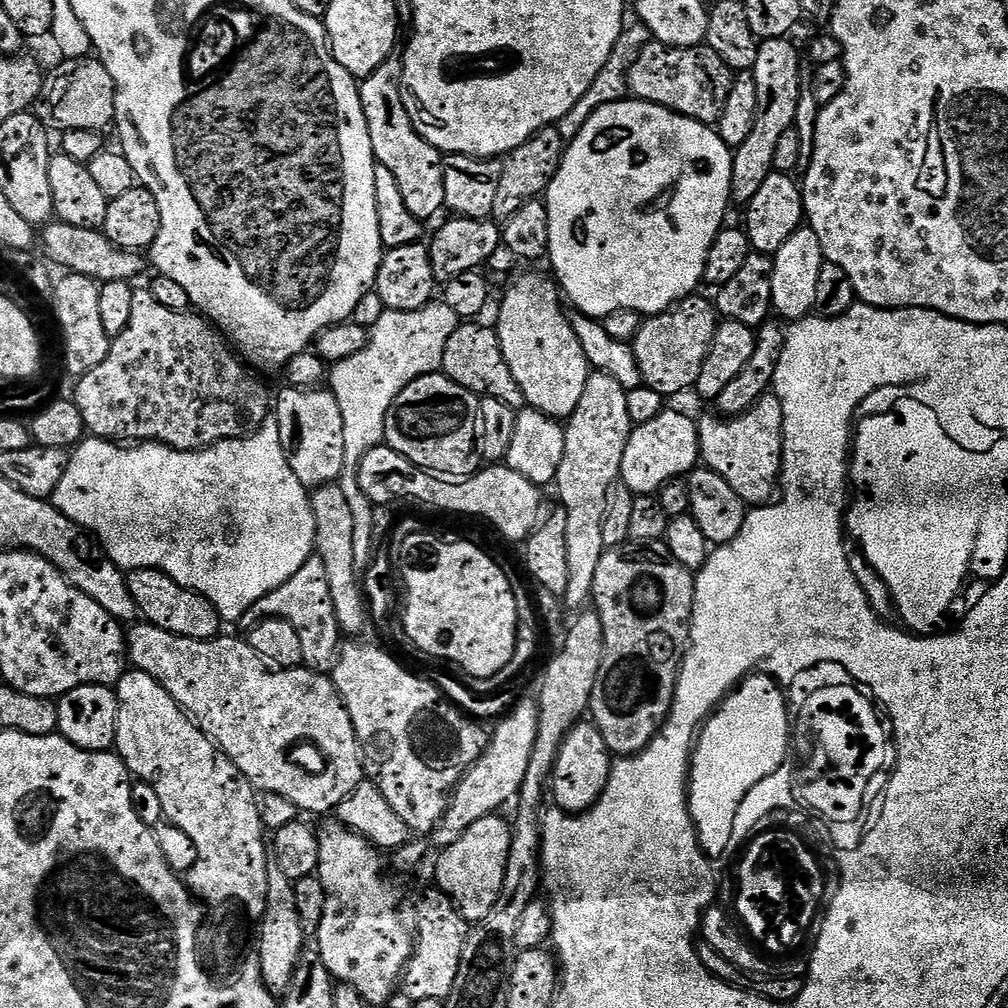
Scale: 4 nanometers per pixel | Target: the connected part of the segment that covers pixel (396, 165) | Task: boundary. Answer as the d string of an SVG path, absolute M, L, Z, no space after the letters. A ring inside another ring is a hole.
M391 55L369 77L362 80L359 85L360 101L366 114L366 126L377 164L386 166L386 170L394 174L398 190L402 190L402 199L406 201L410 214L414 214L414 218L422 222L428 222L431 216L438 215L444 208L444 161L440 149L421 138L416 132L414 122L410 122L400 83L403 73L403 59L399 55Z

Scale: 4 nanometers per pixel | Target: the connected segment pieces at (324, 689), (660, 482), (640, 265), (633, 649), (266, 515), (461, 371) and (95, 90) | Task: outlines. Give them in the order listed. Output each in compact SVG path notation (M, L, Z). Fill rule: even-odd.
M136 622L127 629L126 643L131 667L135 671L150 674L150 678L157 680L166 694L174 698L178 707L188 713L190 719L216 743L216 747L227 754L228 760L238 766L238 770L251 782L252 787L261 793L282 795L304 814L335 813L340 803L350 798L358 785L365 783L364 757L360 754L354 722L350 722L350 714L336 685L327 675L312 672L303 666L264 672L266 661L248 645L247 639L235 640L227 634L221 634L215 640L195 640L175 636L147 622ZM292 736L296 740L309 740L324 751L324 756L328 759L324 772L311 776L310 773L300 772L294 765L285 763Z
M665 410L658 414L658 418L633 427L626 442L626 454L622 454L620 480L623 487L636 496L651 496L659 493L671 480L687 477L700 459L697 421L684 412Z
M625 98L594 110L586 126L582 126L578 135L565 147L564 156L546 193L550 218L550 246L546 260L547 263L552 263L551 275L566 297L567 303L572 303L571 307L575 311L593 318L609 316L614 314L614 310L634 310L642 318L647 318L657 316L667 308L674 307L680 300L693 295L699 289L696 287L701 287L706 270L706 254L710 254L714 238L721 228L725 227L724 215L732 204L732 153L733 149L728 148L726 142L722 142L715 127L645 100Z
M624 542L619 546L609 547L602 554L602 562L598 562L598 571L594 573L594 610L602 618L604 627L604 657L602 658L602 670L598 670L598 682L594 682L594 694L590 705L590 720L602 730L602 738L606 738L606 746L613 757L636 756L642 749L648 747L655 736L660 733L660 728L666 722L666 718L672 709L672 699L676 693L676 679L680 676L680 665L684 662L684 654L688 650L688 637L692 635L692 607L694 606L694 594L696 593L696 581L693 573L686 566L679 564L667 551L653 546L651 543Z
M275 418L265 420L261 428L238 440L220 440L208 448L200 448L196 452L183 452L165 444L151 442L141 443L139 446L121 446L119 443L99 438L85 438L75 445L74 451L69 455L66 474L62 474L62 482L58 482L52 491L51 503L56 505L58 511L66 518L74 521L77 528L91 534L98 541L101 548L108 554L108 559L116 563L121 570L133 568L153 568L166 574L178 586L189 588L191 592L199 592L207 598L218 610L221 621L243 621L245 614L270 590L278 590L282 582L294 578L298 570L314 554L316 546L316 523L312 513L312 502L309 489L298 482L294 470L286 462L286 454L282 450L282 438L278 434L278 422Z
M462 322L454 334L450 334L442 371L445 376L458 382L458 386L470 390L478 398L498 398L498 402L506 402L506 406L519 410L525 407L526 401L518 382L514 382L514 374L510 374L510 366L506 366L495 327L488 325L487 328L480 323L484 322Z
M95 55L61 59L60 65L51 73L45 75L44 84L40 87L40 97L36 99L34 114L44 123L45 128L56 134L70 130L94 130L101 134L107 133L116 123L116 83L110 78L110 70Z

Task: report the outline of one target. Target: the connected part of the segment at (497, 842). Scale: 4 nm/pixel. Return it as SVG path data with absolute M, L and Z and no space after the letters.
M497 814L495 816L487 816L481 818L480 821L474 822L474 826L470 826L470 830L466 830L466 834L462 834L462 838L458 838L458 842L454 842L450 847L443 849L439 853L440 861L436 864L436 880L435 883L438 885L440 891L444 892L449 896L460 913L463 914L464 919L469 922L475 922L486 918L486 914L490 914L490 906L494 906L494 902L498 902L498 894L502 890L502 878L506 878L506 862L508 861L508 855L510 854L510 842L512 841L512 825L506 819L503 820L503 815Z

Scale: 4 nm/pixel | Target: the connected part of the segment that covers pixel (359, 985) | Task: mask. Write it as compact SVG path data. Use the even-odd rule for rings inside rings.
M332 818L329 824L319 825L316 833L318 840L318 875L322 882L322 890L326 890L326 910L322 910L320 928L314 933L315 947L326 970L333 981L353 988L365 1005L384 1004L395 992L408 967L414 947L414 932L400 921L396 913L396 884L384 873L384 860L381 849L349 830L339 819Z

